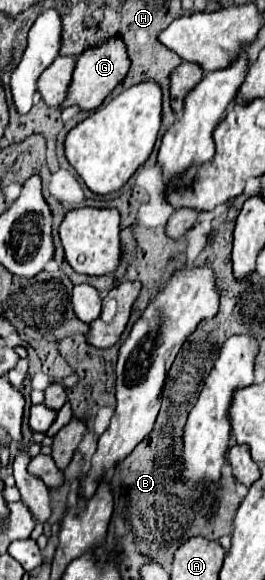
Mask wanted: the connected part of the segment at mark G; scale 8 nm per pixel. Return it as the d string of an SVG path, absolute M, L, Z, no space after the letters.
M108 38L102 44L86 48L76 56L74 78L68 90L66 104L62 104L62 108L78 104L82 110L96 110L104 102L104 98L126 78L128 72L130 72L130 56L122 38Z

